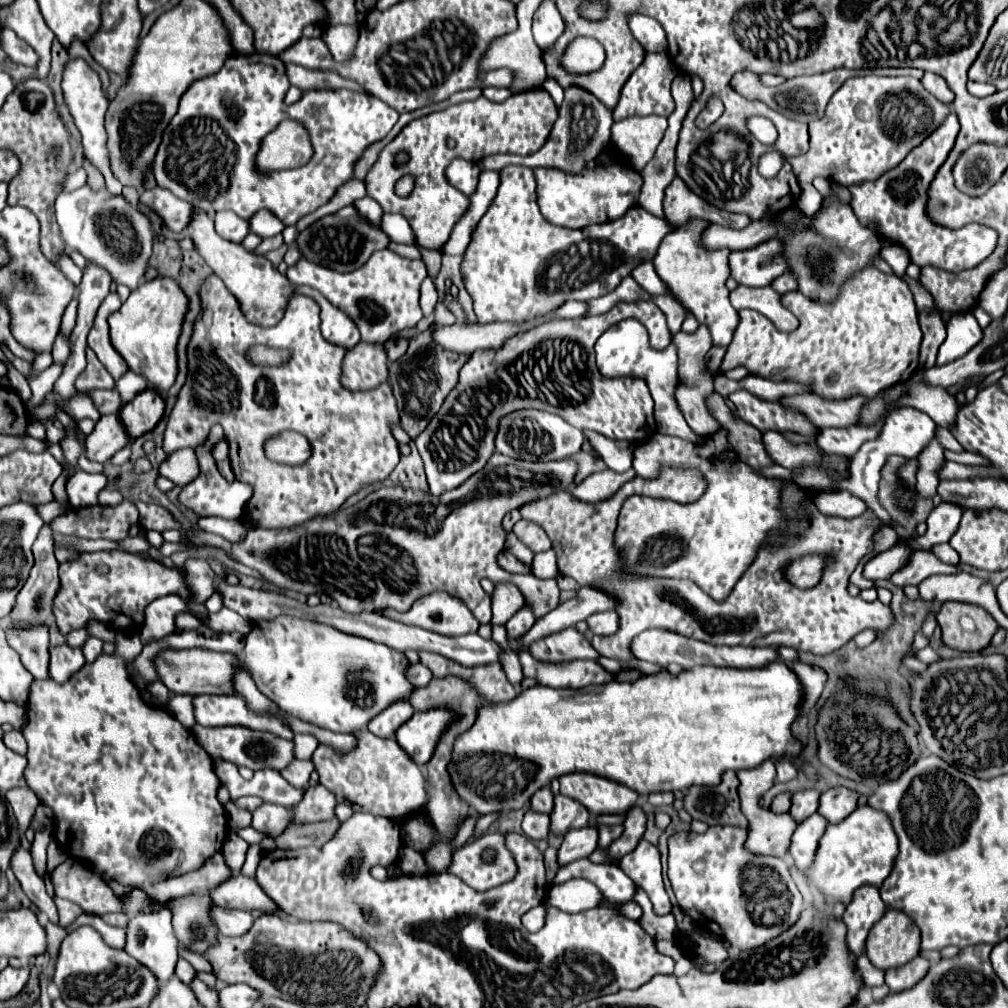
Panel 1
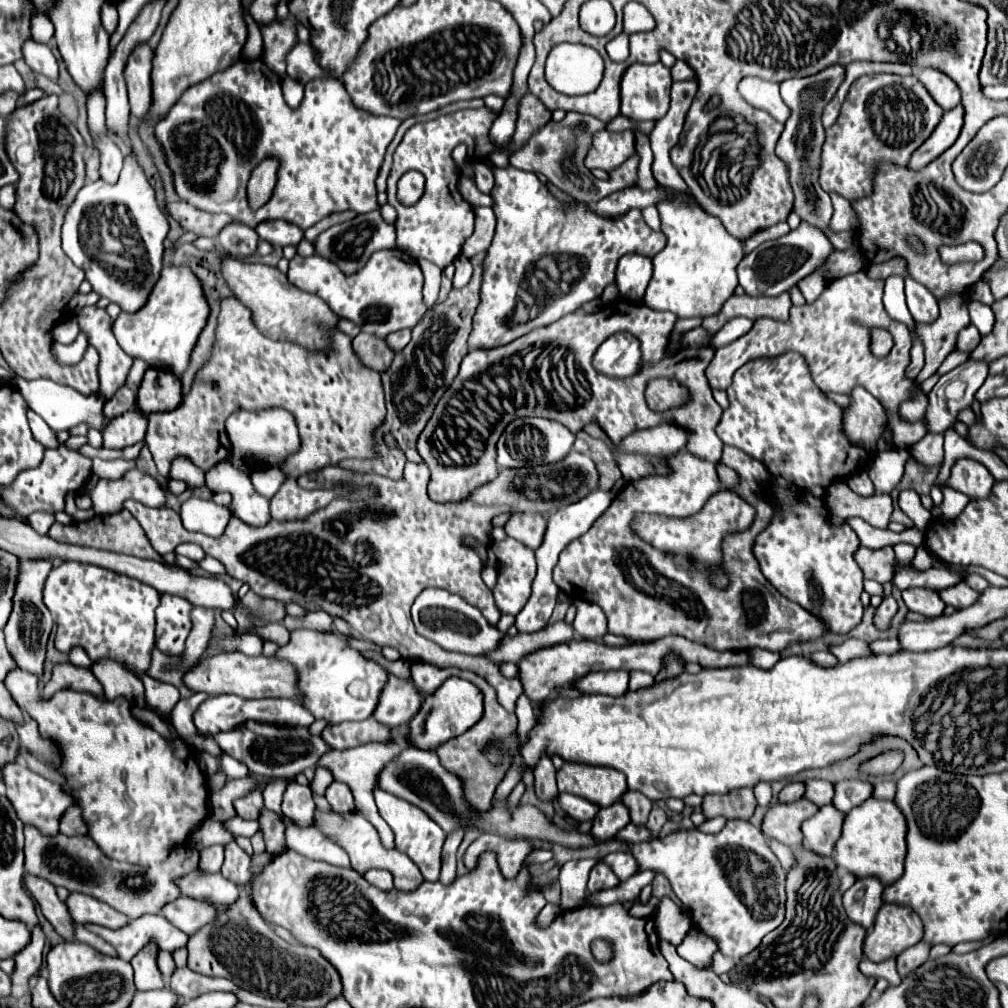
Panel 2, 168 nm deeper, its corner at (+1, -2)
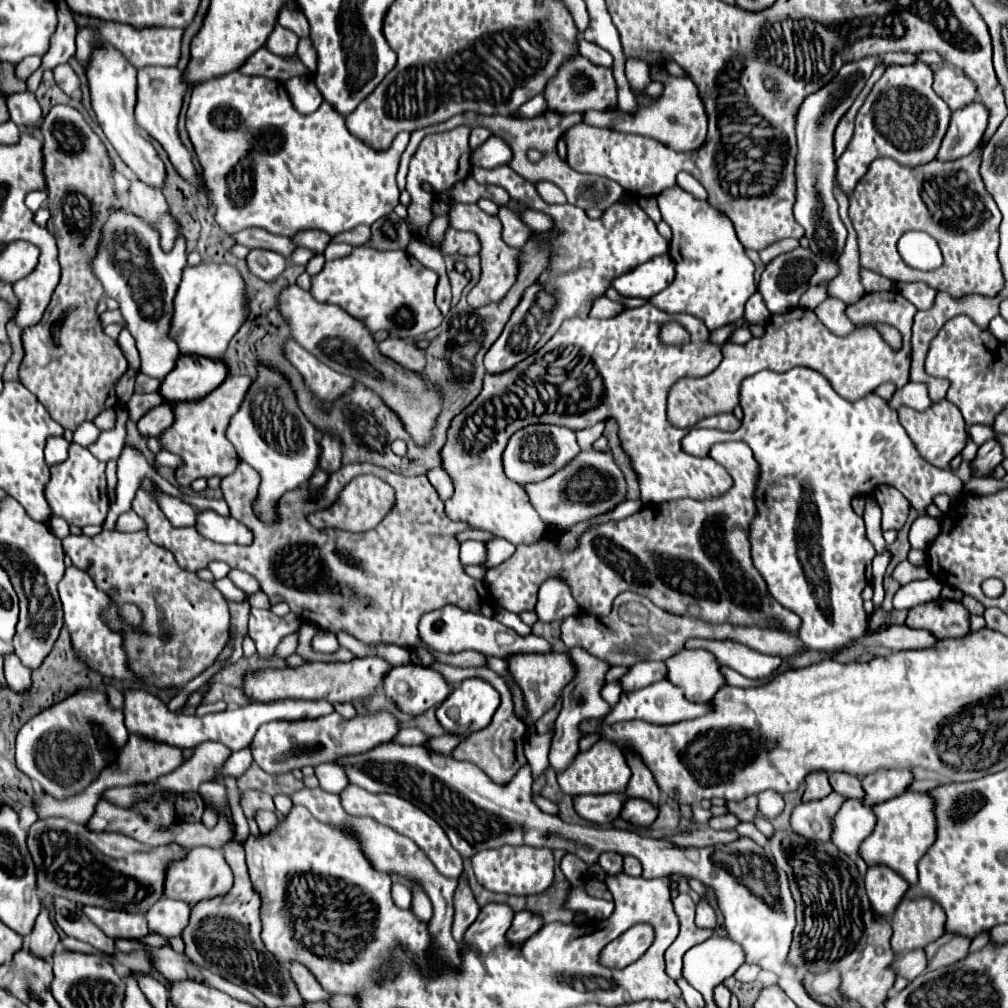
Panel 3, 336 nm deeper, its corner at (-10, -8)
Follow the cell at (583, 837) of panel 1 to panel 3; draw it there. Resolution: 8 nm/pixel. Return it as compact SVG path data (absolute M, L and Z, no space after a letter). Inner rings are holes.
M627 799L621 811L621 819L635 827L649 827L655 821L655 817L657 817L657 809L651 803L639 799Z

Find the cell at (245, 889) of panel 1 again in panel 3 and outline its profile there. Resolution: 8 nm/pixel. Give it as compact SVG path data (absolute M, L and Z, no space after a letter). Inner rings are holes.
M195 847L195 849L189 849L183 861L177 861L175 865L171 865L171 869L167 869L165 897L181 899L181 901L187 901L189 905L195 905L203 899L227 895L231 887L233 887L233 873L223 857L223 851L211 849L211 847Z

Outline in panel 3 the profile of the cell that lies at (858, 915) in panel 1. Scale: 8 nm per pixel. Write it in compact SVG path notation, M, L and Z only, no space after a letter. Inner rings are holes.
M869 867L865 875L865 891L871 909L879 917L889 917L903 899L909 883L887 867Z

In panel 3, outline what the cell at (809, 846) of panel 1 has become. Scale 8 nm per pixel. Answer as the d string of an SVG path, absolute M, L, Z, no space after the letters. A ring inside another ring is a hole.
M861 799L845 801L835 815L831 841L845 855L855 855L859 845L871 835L875 827L875 815L871 807L863 807Z

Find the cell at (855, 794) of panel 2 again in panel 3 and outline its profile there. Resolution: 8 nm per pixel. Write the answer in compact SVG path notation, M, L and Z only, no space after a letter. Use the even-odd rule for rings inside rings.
M879 769L863 779L863 805L875 807L883 801L889 801L907 791L907 785L913 781L909 769Z

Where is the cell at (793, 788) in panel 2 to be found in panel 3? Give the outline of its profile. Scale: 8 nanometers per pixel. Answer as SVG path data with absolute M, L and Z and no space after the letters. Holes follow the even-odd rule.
M811 773L811 777L807 777L805 781L807 781L807 787L805 787L805 793L803 793L803 801L823 799L823 797L827 797L831 793L827 773Z

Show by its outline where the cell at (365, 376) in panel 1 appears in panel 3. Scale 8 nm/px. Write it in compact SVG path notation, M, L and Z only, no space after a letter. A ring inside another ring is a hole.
M387 337L385 341L377 343L377 349L389 357L391 361L399 363L401 367L419 373L425 365L423 361L423 351L417 349L413 343L405 343L403 339L395 339L395 337Z

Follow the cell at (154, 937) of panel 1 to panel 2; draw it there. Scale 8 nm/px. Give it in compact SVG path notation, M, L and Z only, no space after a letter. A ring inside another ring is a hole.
M154 943L146 945L136 957L130 961L134 967L134 983L138 991L150 991L150 989L162 989L162 975L156 967L156 951L158 947Z

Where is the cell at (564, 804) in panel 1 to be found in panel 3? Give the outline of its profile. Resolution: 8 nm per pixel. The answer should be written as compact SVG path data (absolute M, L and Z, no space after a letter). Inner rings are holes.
M609 793L609 795L579 795L573 799L575 811L585 821L607 825L615 821L623 809L625 795L621 793Z

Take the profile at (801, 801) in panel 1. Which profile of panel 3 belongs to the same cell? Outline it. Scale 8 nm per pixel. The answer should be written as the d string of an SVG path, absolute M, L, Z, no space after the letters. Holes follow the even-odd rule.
M831 773L829 783L835 793L839 793L845 799L861 799L863 797L863 787L859 777L851 777L847 773Z

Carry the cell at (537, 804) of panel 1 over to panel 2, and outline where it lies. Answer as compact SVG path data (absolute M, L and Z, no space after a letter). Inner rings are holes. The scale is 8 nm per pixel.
M544 755L544 759L540 759L540 763L536 765L534 771L534 787L536 787L536 795L542 801L552 801L558 795L556 789L556 769L552 765L552 759L548 759L548 755Z

